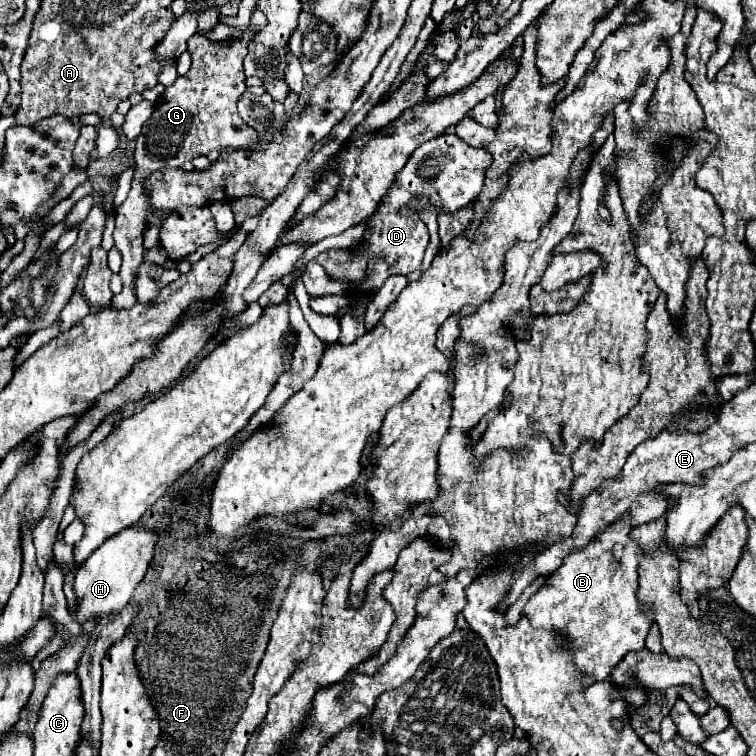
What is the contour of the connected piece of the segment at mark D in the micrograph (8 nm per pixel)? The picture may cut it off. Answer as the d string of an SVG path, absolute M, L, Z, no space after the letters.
M442 134L434 140L428 140L426 144L418 146L402 172L398 172L394 184L368 222L364 242L354 246L352 250L326 250L318 256L318 264L326 268L326 274L330 278L348 278L354 284L354 290L364 294L376 292L392 274L410 274L418 270L428 240L426 224L410 210L410 198L420 196L422 200L430 200L438 212L454 212L464 204L470 204L480 194L486 170L490 166L490 152L468 146L456 134Z

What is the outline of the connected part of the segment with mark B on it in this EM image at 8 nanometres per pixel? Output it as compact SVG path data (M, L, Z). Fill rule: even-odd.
M624 516L612 526L608 526L604 532L598 534L598 540L594 544L576 550L564 558L564 564L560 570L556 570L544 586L530 598L530 602L524 608L524 616L532 616L534 628L546 628L546 630L560 630L564 632L576 648L574 662L590 676L590 680L602 680L608 678L610 670L632 650L642 650L648 630L654 624L654 610L642 610L638 602L638 562L646 558L646 552L640 548L638 542L632 540L630 532L632 516Z

